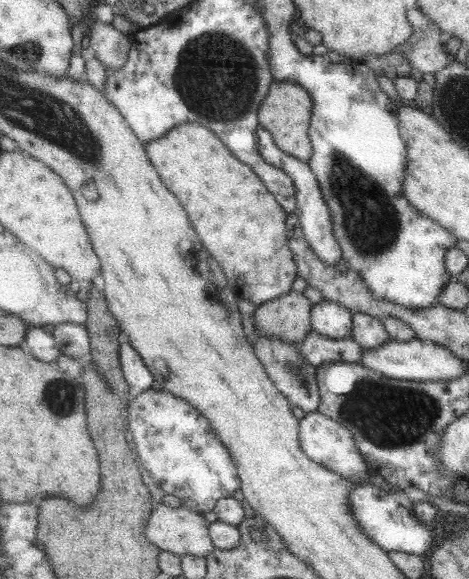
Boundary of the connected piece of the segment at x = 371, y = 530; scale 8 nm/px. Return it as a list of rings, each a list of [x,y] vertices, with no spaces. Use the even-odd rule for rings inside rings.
[[[365,481],[354,485],[348,495],[349,512],[362,533],[369,537],[380,549],[386,552],[401,551],[402,553],[422,555],[430,549],[435,530],[424,525],[412,515],[412,512],[398,504],[396,497],[383,491],[370,482]]]

